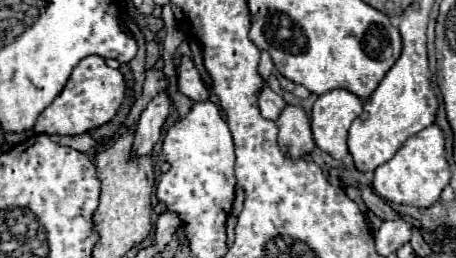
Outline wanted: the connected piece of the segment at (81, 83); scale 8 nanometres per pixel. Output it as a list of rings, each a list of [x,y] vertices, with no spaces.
[[[88,56],[72,70],[64,90],[56,96],[56,100],[38,116],[34,132],[78,136],[94,128],[100,128],[114,118],[114,114],[118,112],[124,100],[124,92],[126,92],[126,84],[120,70],[108,68],[100,56]]]

